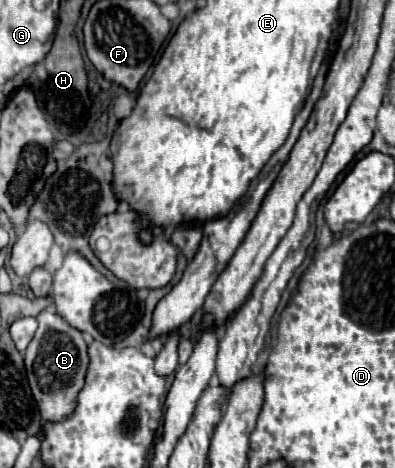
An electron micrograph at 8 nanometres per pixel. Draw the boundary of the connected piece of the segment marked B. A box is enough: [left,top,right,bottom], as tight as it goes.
[24,311,88,421]

